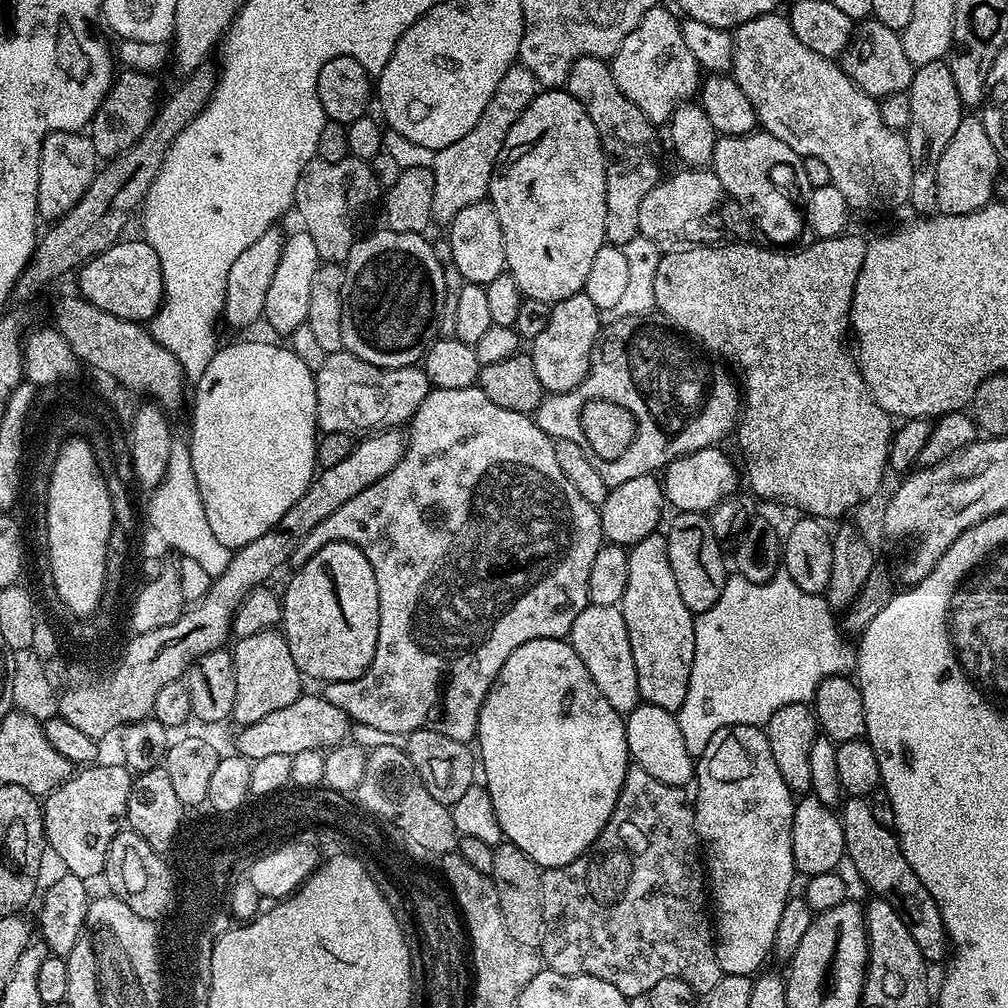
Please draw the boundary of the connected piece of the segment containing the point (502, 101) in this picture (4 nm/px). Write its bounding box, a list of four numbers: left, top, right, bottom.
[431,62,538,226]

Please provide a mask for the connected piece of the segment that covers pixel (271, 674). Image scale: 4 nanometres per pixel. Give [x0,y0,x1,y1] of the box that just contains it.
[231,630,302,726]

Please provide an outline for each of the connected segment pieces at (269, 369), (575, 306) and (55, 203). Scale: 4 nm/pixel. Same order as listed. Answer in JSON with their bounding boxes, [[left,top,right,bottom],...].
[[190,340,318,550],[530,291,602,393],[36,132,98,221]]

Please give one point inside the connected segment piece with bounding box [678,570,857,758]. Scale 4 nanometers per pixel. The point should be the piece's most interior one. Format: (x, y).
(762, 646)

